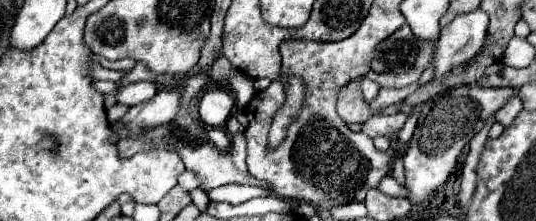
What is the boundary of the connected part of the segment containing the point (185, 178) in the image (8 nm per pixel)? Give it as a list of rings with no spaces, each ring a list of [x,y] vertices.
[[[185,170],[185,172],[179,176],[179,186],[183,186],[185,190],[193,190],[193,188],[199,188],[201,184],[197,182],[197,174],[195,174],[195,172]]]

